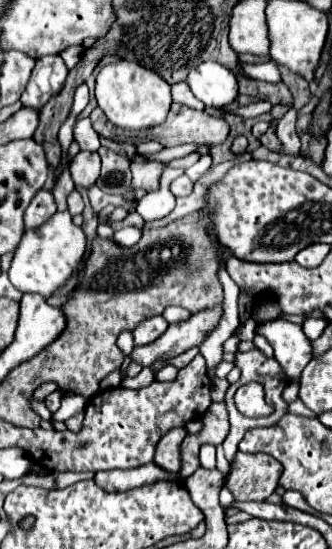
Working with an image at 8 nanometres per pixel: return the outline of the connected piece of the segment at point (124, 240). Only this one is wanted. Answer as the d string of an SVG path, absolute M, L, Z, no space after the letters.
M130 225L130 227L124 227L124 229L120 229L120 231L116 231L114 233L114 241L118 241L120 245L134 245L136 241L138 241L138 237L140 237L140 229L138 227L134 227L134 225Z

